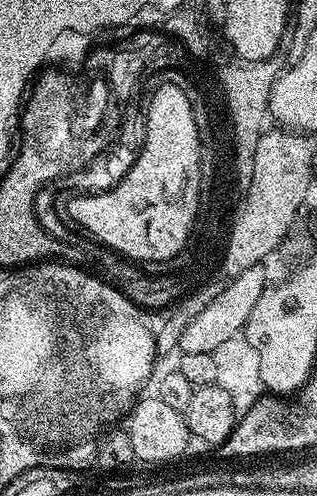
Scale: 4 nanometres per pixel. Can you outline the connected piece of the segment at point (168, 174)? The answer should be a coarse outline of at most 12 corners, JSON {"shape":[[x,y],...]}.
{"shape":[[161,88],[138,168],[65,202],[134,263],[173,262],[176,169],[197,169],[193,103]]}

